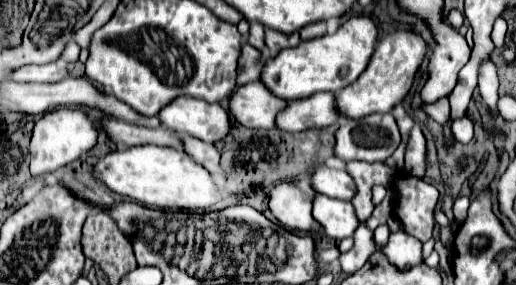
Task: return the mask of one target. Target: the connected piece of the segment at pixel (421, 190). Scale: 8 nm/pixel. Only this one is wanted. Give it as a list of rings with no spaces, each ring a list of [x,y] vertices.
[[[398,176],[394,186],[398,204],[402,206],[402,224],[406,232],[422,242],[430,240],[434,230],[434,208],[440,200],[438,188],[412,176]]]

